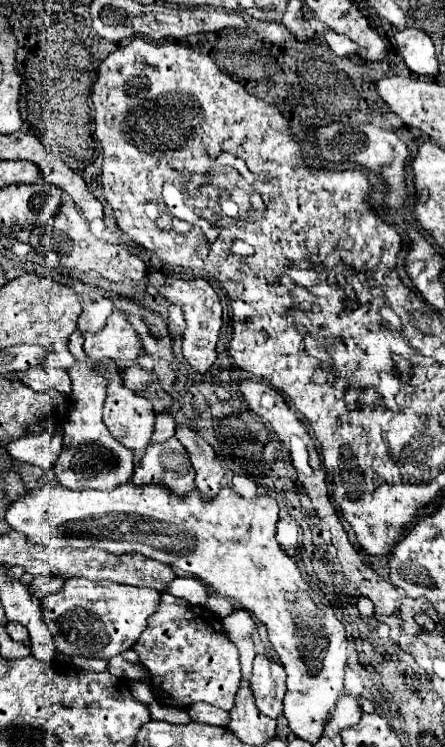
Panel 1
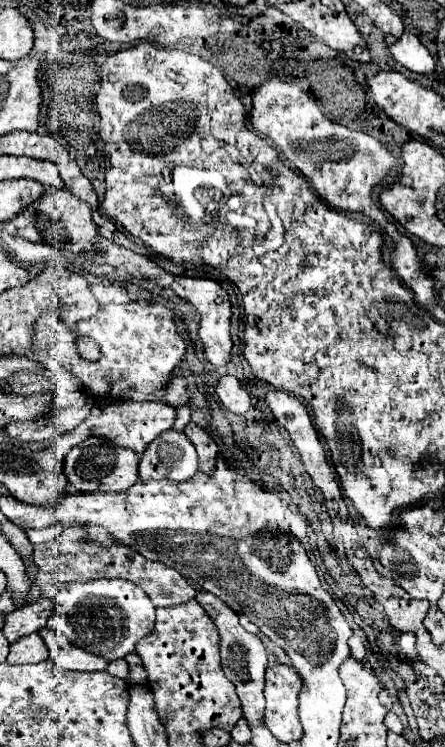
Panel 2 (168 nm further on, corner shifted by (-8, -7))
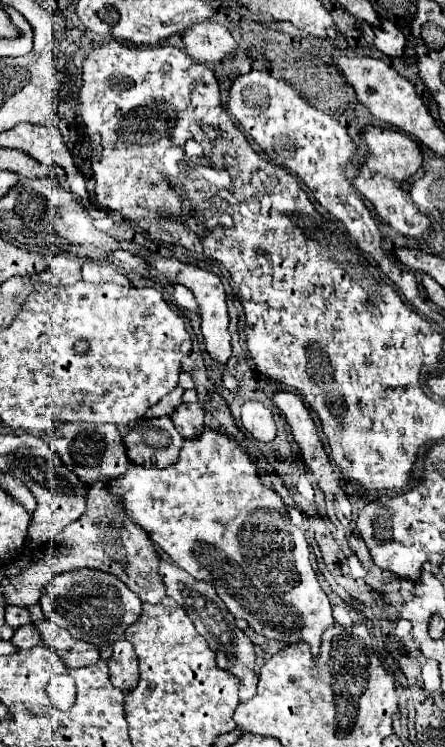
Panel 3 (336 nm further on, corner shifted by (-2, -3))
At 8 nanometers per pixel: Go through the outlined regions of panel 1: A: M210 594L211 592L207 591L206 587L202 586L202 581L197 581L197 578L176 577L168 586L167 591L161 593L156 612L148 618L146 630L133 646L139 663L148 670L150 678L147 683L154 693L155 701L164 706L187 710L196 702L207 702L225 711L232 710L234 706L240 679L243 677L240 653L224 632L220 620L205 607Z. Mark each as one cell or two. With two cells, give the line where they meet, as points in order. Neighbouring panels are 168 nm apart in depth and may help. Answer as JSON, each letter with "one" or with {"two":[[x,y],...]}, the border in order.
{"A":{"two":[[166,591],[183,597],[192,603],[204,606]]}}

